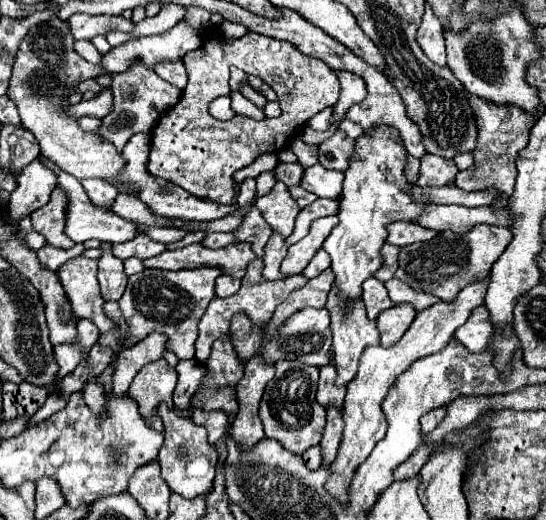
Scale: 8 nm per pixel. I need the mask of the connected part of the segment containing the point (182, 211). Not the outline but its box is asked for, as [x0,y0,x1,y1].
[111,134,237,222]

